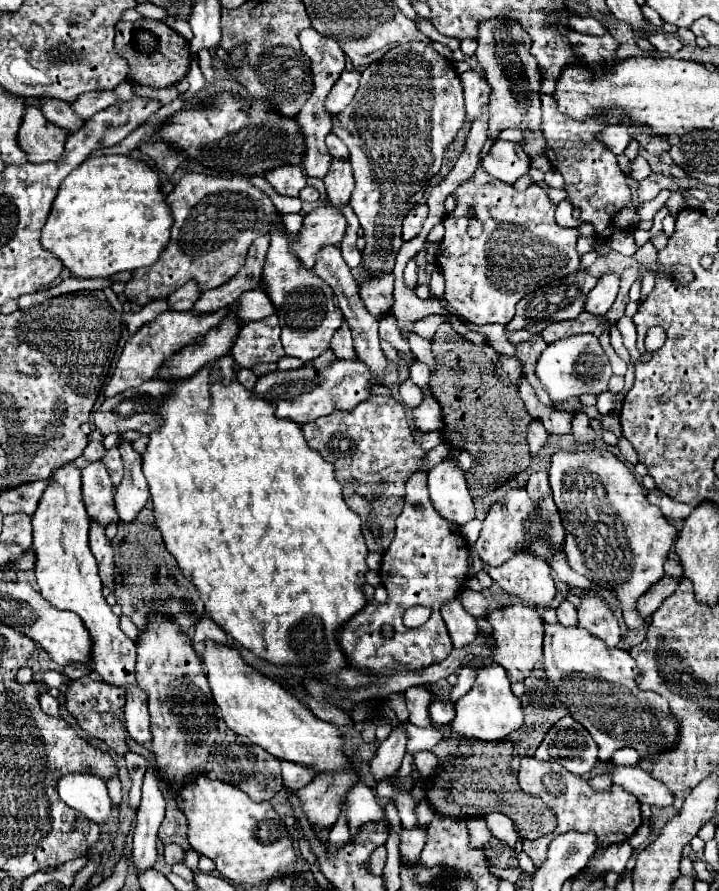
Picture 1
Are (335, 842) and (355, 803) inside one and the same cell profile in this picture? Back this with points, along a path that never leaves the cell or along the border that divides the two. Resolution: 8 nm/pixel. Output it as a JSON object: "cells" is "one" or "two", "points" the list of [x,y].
{"cells":"two","points":[[344,810],[348,815],[347,821],[351,837]]}

